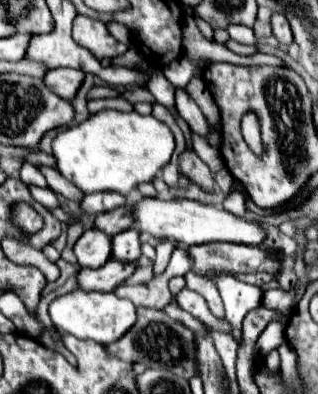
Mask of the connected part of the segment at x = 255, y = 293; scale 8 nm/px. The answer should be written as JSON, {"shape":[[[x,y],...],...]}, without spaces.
{"shape":[[[223,276],[223,280],[215,280],[219,294],[225,304],[225,318],[231,326],[231,336],[237,344],[241,344],[241,322],[249,310],[261,306],[263,290],[245,282],[239,282],[235,276]]]}

